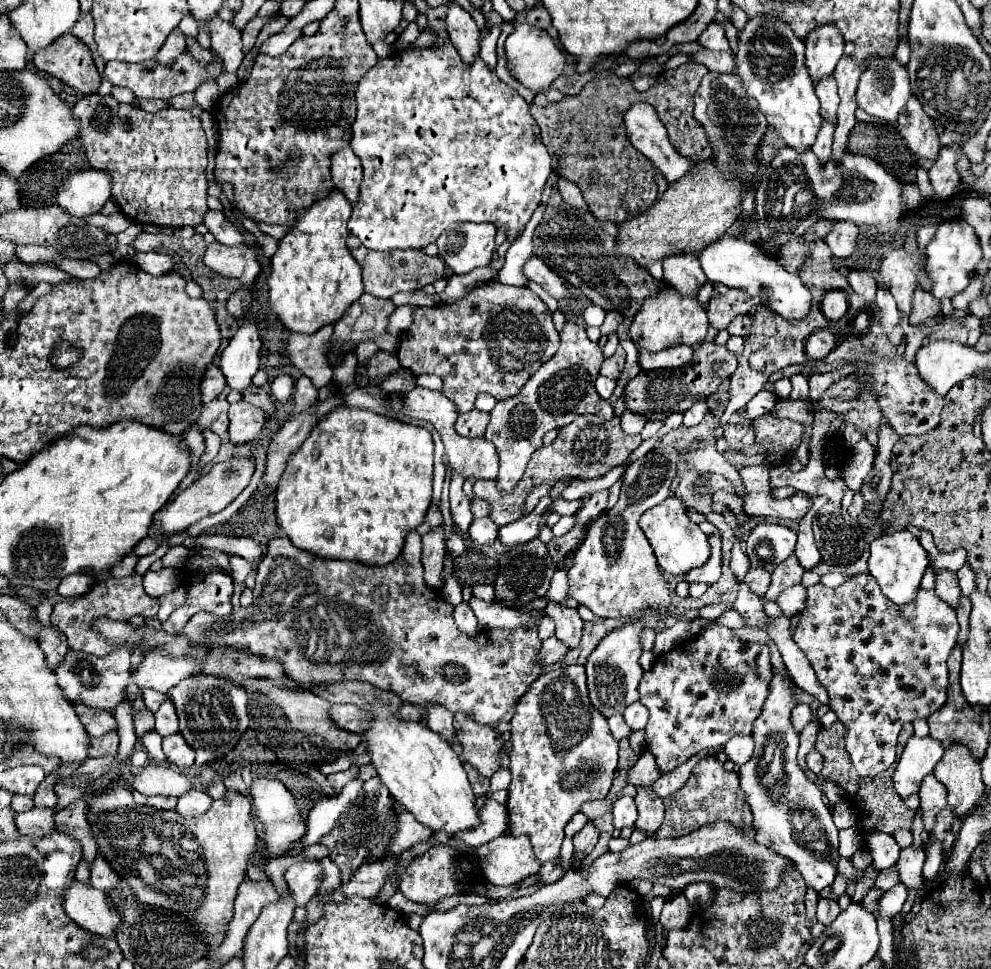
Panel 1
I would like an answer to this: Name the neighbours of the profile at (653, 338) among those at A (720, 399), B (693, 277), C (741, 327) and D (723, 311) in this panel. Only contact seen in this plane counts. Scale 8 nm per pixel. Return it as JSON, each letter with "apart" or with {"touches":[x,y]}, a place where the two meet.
{"A":"apart","B":{"touches":[677,289]},"C":"apart","D":{"touches":[706,315]}}

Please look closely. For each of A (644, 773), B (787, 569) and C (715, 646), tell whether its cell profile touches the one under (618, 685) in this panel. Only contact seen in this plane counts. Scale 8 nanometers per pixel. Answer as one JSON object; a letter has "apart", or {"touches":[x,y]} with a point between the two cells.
{"A":"apart","B":"apart","C":{"touches":[639,685]}}

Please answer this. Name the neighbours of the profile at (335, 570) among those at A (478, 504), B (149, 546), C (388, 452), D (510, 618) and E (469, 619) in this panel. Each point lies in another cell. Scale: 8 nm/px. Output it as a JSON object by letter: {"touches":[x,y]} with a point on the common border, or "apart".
{"A":"apart","B":"apart","C":{"touches":[347,559]},"D":{"touches":[514,626]},"E":{"touches":[459,627]}}

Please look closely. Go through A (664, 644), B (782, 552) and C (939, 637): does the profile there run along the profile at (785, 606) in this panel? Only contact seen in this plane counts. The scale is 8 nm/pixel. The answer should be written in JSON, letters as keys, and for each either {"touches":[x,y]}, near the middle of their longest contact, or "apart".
{"A":"apart","B":"apart","C":{"touches":[804,601]}}

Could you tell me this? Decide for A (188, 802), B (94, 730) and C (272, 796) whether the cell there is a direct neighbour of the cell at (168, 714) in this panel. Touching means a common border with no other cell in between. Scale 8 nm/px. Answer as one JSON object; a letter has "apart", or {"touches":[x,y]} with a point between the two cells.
{"A":"apart","B":"apart","C":"apart"}

